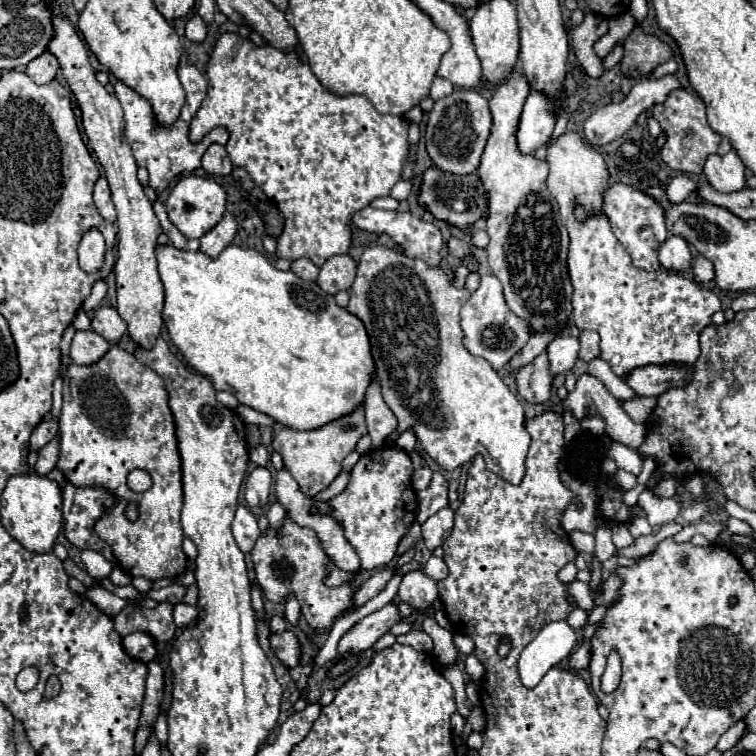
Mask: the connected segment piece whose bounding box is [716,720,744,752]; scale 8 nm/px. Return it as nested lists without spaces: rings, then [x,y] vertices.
[[[744,720],[736,722],[732,728],[728,728],[728,730],[720,736],[720,740],[718,740],[718,744],[716,744],[718,752],[726,752],[726,748],[732,748],[732,746],[742,738],[742,734],[744,734]]]

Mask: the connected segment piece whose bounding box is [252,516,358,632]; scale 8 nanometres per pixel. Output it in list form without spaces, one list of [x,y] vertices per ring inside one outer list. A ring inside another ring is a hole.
[[[290,516],[284,518],[284,522],[278,530],[268,526],[268,530],[258,538],[258,542],[252,550],[252,560],[254,560],[254,570],[256,570],[256,582],[262,588],[264,596],[270,602],[280,602],[280,604],[286,604],[288,596],[296,596],[306,622],[310,624],[310,628],[314,628],[318,632],[330,630],[332,624],[344,612],[350,612],[356,608],[354,594],[358,592],[358,586],[346,582],[338,588],[332,588],[326,584],[326,576],[334,570],[334,562],[330,560],[330,556],[326,556],[316,532],[312,528],[302,528],[302,526],[294,524],[290,520]],[[276,562],[288,562],[294,568],[294,572],[290,576],[286,576],[286,572],[282,568],[284,576],[276,578],[276,574],[274,574]]]

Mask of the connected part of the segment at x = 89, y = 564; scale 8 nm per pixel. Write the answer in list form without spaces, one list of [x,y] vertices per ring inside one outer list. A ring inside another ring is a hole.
[[[82,550],[82,562],[84,562],[84,566],[86,566],[86,572],[88,572],[94,580],[108,578],[110,572],[112,572],[112,564],[110,564],[100,552]]]

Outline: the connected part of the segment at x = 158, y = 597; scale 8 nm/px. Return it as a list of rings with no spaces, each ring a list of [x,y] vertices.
[[[170,584],[170,586],[160,588],[160,590],[154,590],[154,588],[152,588],[152,590],[148,592],[148,598],[156,600],[156,602],[172,602],[172,604],[178,604],[178,602],[182,602],[184,594],[186,594],[186,588],[184,588],[184,586],[180,586],[180,584]]]

